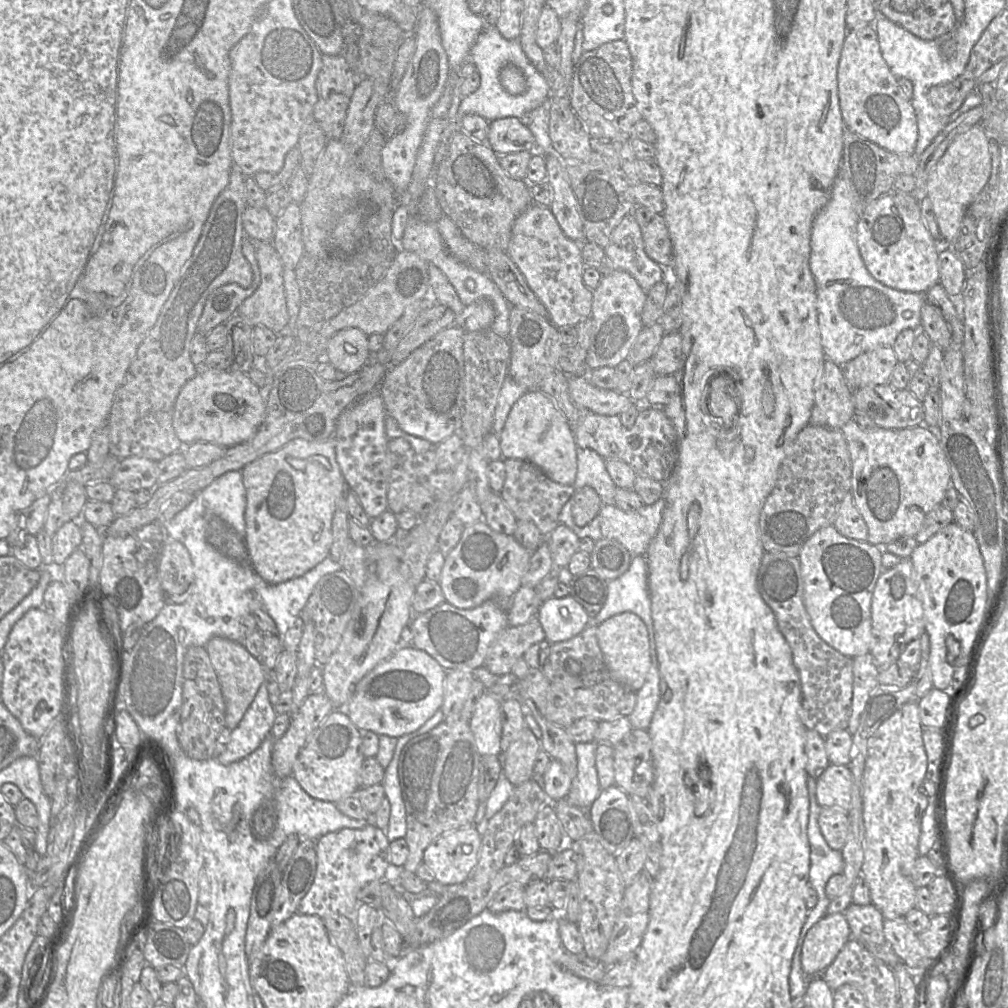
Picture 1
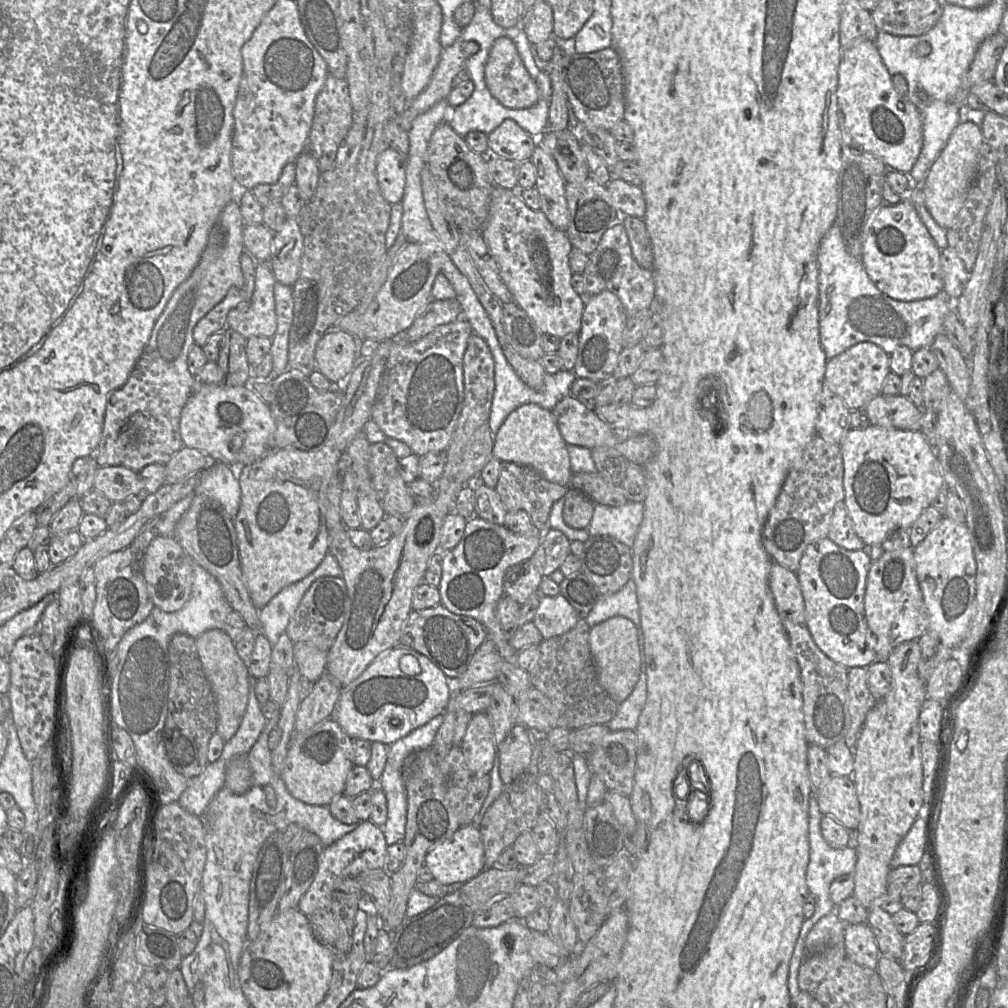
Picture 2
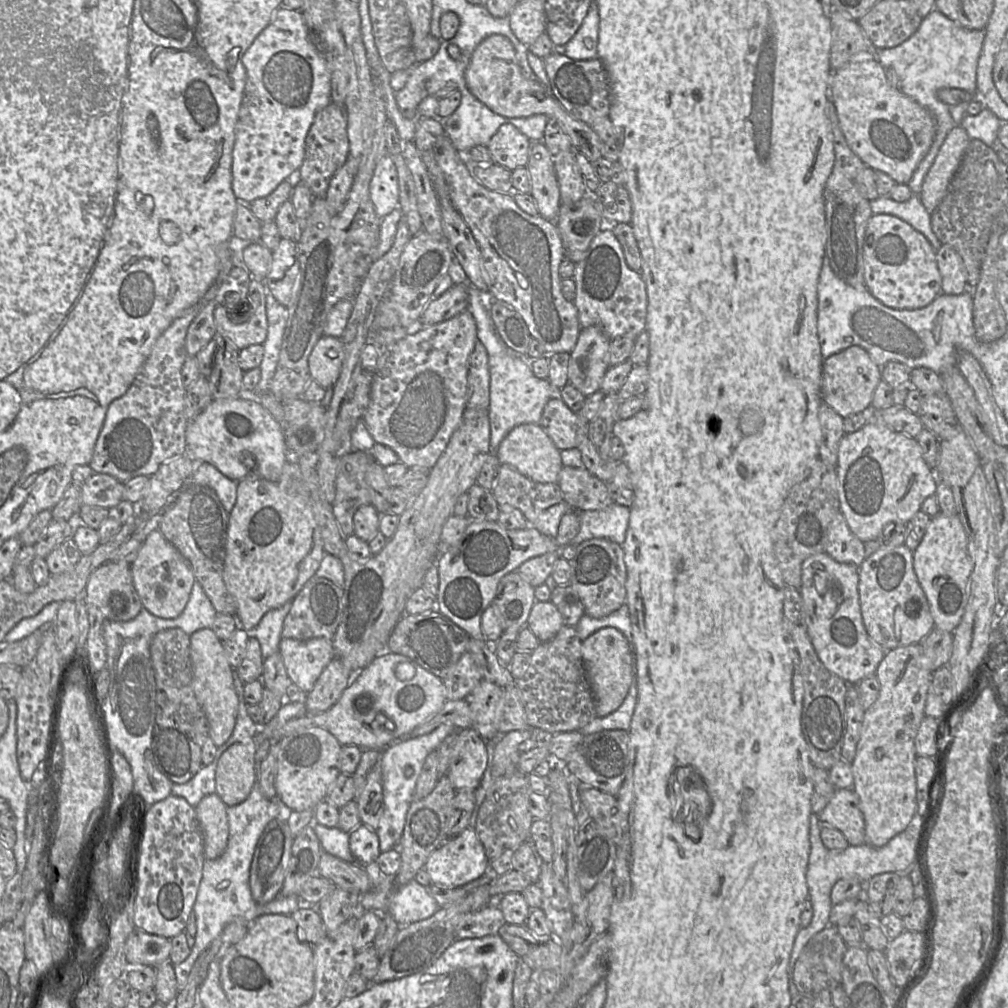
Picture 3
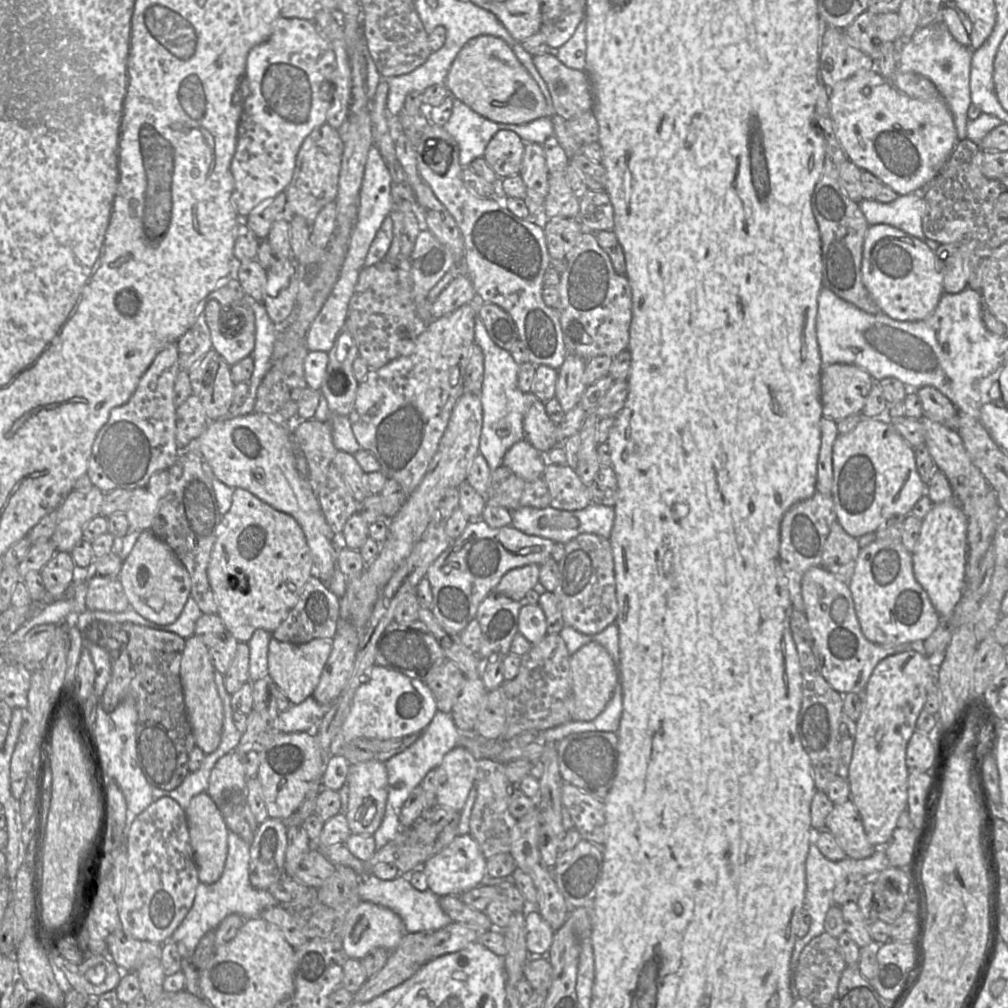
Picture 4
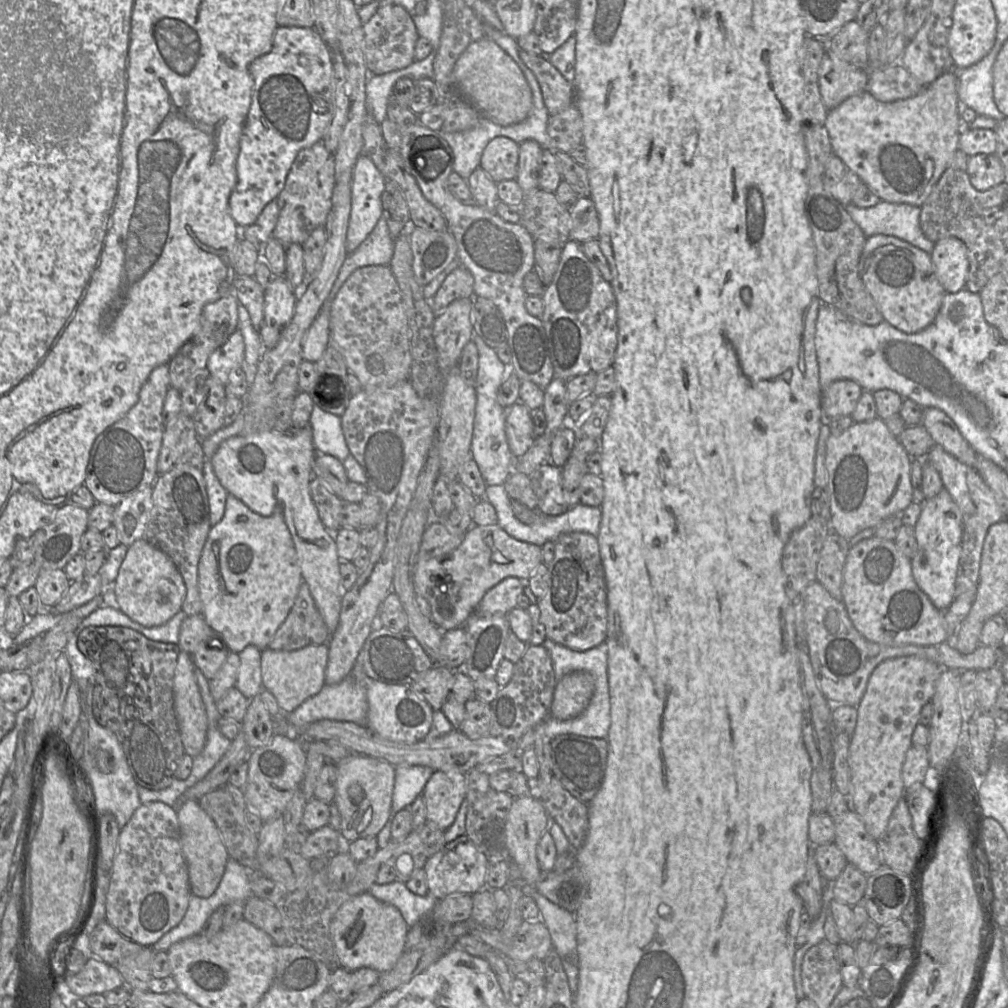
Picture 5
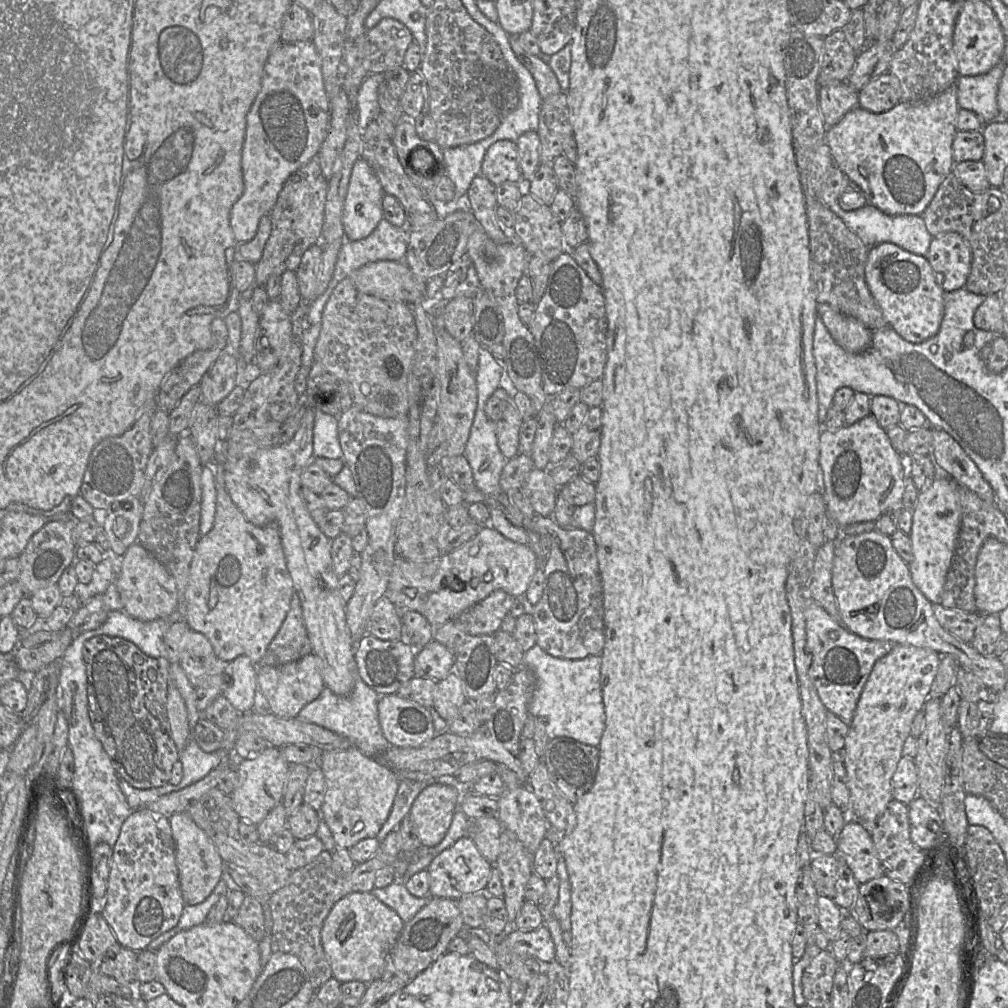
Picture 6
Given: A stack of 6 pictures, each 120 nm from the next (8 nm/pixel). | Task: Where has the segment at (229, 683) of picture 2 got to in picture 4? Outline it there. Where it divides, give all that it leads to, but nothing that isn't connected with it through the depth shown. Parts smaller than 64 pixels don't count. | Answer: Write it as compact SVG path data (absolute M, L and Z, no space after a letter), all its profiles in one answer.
M196 635L189 637L185 642L181 660L180 678L195 744L205 754L212 753L218 748L224 720L223 704L214 677L215 667L208 646Z

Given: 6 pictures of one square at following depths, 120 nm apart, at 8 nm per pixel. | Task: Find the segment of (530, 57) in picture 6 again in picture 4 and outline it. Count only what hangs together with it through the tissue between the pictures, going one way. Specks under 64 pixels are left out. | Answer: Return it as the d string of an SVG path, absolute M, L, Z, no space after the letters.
M551 53L534 55L533 63L547 84L557 115L569 120L592 111L594 96L585 70L569 68Z

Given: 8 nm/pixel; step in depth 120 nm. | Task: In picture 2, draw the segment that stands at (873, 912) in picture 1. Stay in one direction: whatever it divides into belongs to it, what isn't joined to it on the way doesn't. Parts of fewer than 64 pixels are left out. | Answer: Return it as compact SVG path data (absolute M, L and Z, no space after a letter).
M867 922L847 924L844 944L847 958L860 966L872 970L877 969L877 962L881 953Z

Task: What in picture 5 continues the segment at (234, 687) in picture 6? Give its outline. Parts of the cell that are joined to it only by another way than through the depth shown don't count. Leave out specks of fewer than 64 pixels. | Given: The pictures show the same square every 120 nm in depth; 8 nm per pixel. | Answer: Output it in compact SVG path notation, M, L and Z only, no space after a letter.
M248 645L239 653L240 667L235 687L249 700L264 689L261 656L262 651L254 645Z

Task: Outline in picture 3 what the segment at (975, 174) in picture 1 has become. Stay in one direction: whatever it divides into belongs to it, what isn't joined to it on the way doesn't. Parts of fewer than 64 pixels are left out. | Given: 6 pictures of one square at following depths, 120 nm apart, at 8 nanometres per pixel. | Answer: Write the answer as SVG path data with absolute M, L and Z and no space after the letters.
M955 125L941 145L918 195L930 215L944 199L970 140L967 131L961 125Z

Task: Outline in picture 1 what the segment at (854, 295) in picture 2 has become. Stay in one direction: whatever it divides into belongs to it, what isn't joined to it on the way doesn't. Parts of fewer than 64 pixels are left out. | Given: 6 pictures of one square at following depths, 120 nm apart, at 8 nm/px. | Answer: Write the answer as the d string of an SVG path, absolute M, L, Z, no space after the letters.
M839 169L831 197L813 221L810 254L822 348L826 358L838 365L870 350L893 347L903 330L919 332L921 308L928 302L926 293L890 288L869 273L857 245L860 217L853 208L849 187Z

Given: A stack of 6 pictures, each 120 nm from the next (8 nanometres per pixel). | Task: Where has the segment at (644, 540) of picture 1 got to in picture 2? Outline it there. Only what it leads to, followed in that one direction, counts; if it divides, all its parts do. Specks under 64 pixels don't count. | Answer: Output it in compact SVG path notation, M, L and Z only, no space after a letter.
M628 501L619 507L595 504L591 522L587 528L590 536L609 535L633 547L636 534L644 516L644 504Z

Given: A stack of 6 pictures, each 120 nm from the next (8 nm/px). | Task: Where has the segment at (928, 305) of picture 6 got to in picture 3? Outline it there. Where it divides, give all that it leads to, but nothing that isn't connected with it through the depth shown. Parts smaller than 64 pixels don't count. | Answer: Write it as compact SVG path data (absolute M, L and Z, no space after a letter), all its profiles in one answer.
M873 214L870 217L863 245L863 263L867 289L890 308L920 309L942 293L936 251L923 234L893 215Z

